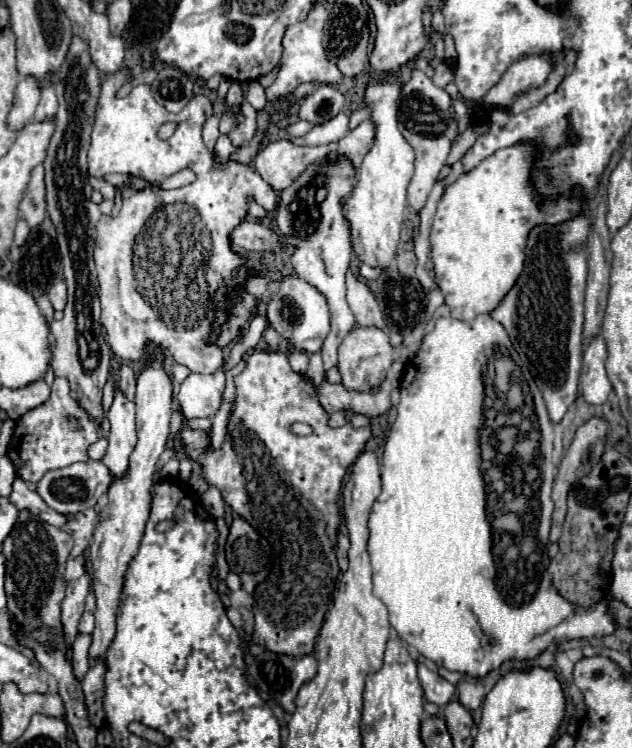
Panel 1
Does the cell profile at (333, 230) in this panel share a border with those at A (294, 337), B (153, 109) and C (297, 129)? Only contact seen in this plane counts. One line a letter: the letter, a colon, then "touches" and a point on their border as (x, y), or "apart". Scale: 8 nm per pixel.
A: touches (326, 302)
B: touches (276, 203)
C: apart

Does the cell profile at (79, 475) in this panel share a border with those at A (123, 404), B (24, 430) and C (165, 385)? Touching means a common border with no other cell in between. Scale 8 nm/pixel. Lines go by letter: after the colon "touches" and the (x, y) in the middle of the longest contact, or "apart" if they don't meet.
A: touches (108, 468)
B: touches (61, 467)
C: touches (108, 489)

